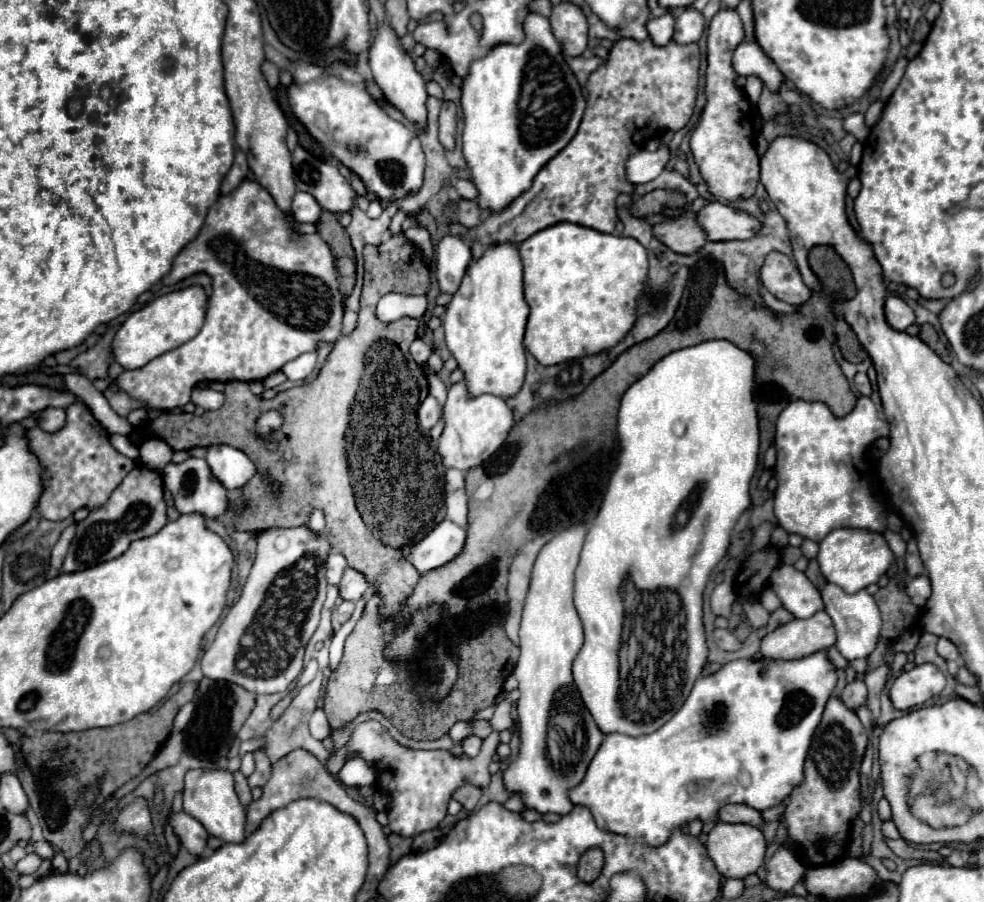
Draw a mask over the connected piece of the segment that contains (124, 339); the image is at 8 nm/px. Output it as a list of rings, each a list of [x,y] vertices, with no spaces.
[[[189,286],[177,292],[169,292],[165,296],[155,298],[147,306],[137,312],[131,312],[123,326],[117,330],[113,340],[113,360],[121,364],[125,370],[143,368],[153,358],[179,348],[197,336],[203,326],[207,310],[207,296],[201,286]]]

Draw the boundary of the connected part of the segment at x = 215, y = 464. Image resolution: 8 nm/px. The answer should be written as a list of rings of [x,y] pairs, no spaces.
[[[209,446],[205,460],[227,490],[241,488],[255,474],[253,462],[241,450],[231,446]]]

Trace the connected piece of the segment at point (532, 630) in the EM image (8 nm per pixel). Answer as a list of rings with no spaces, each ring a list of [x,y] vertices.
[[[571,526],[557,534],[549,544],[543,546],[543,550],[537,556],[537,562],[533,566],[531,576],[531,588],[525,600],[523,608],[523,620],[519,628],[521,638],[521,654],[515,664],[515,678],[519,680],[519,692],[521,698],[517,702],[517,716],[519,716],[519,754],[517,758],[509,760],[507,768],[503,770],[503,784],[511,794],[519,794],[521,802],[539,812],[539,814],[559,814],[565,816],[575,808],[571,804],[571,798],[567,792],[579,784],[587,772],[591,758],[599,750],[599,744],[603,742],[603,732],[593,722],[591,714],[585,712],[583,717],[587,733],[587,750],[583,758],[573,768],[569,768],[565,774],[553,774],[545,752],[545,738],[547,738],[547,722],[549,722],[549,710],[553,704],[553,698],[561,686],[573,688],[571,678],[571,664],[583,646],[583,626],[579,620],[579,614],[573,606],[573,574],[579,562],[579,552],[583,546],[585,528],[583,526]]]

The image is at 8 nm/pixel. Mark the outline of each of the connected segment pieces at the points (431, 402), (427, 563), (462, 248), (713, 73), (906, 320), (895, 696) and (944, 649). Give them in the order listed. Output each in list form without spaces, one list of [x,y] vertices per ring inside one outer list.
[[[427,396],[423,400],[423,404],[419,406],[419,410],[417,410],[417,418],[419,418],[419,426],[423,430],[431,430],[439,422],[439,418],[441,418],[439,402],[433,396]]]
[[[451,520],[439,522],[425,538],[409,548],[407,560],[421,572],[429,572],[453,560],[465,544],[465,530]]]
[[[449,230],[441,234],[435,256],[435,276],[439,280],[441,292],[457,292],[471,258],[471,248],[461,236],[451,234]]]
[[[721,8],[709,24],[705,108],[689,142],[699,172],[707,182],[709,194],[725,204],[733,204],[741,198],[751,198],[759,184],[759,154],[753,142],[753,124],[745,114],[751,110],[751,106],[745,98],[745,92],[735,84],[737,72],[731,66],[733,50],[743,42],[743,38],[745,30],[739,14],[735,10]]]
[[[901,298],[885,300],[885,318],[887,318],[887,324],[895,330],[905,330],[915,322],[913,310]]]
[[[921,664],[895,678],[889,690],[889,698],[897,710],[909,710],[941,694],[943,688],[945,688],[943,672],[933,664]]]
[[[939,638],[939,642],[937,642],[937,654],[941,658],[945,658],[945,660],[959,660],[957,646],[951,640],[947,640],[947,638]]]

